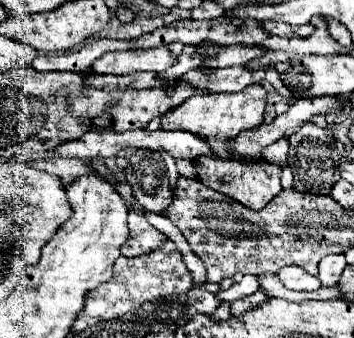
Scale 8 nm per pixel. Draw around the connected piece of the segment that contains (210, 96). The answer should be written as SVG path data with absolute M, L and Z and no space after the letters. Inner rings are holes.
M251 85L239 93L207 93L207 95L191 97L191 101L185 101L185 105L179 105L179 109L171 109L171 113L165 113L161 117L161 129L195 133L209 143L209 149L213 151L215 157L247 163L245 157L233 153L225 143L229 139L235 139L241 131L255 129L263 123L265 97L267 97L267 91L261 85Z

